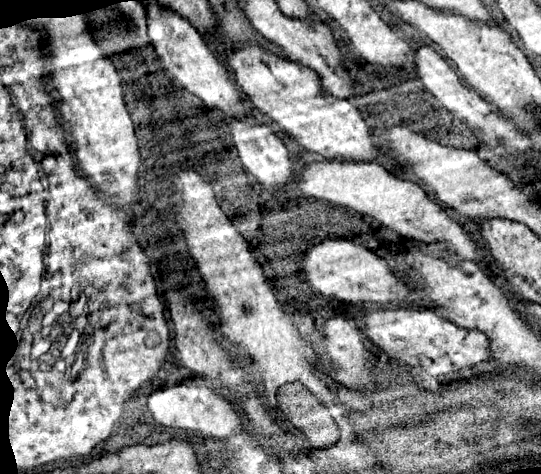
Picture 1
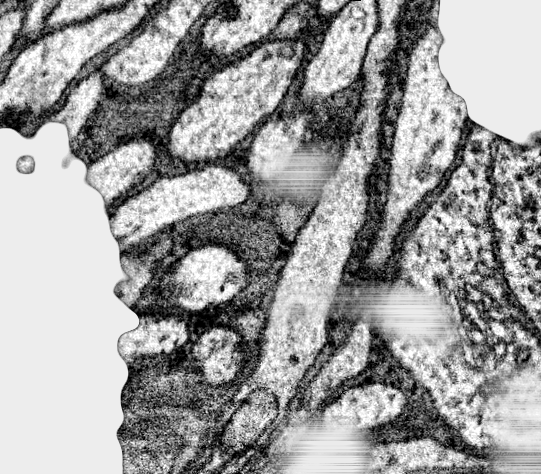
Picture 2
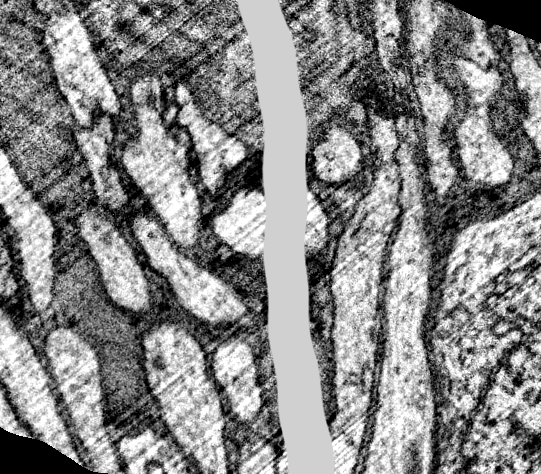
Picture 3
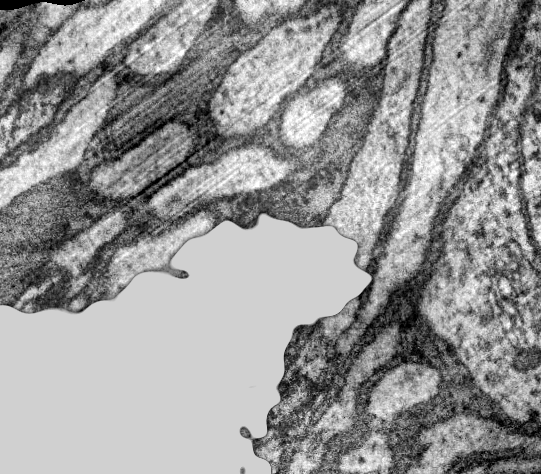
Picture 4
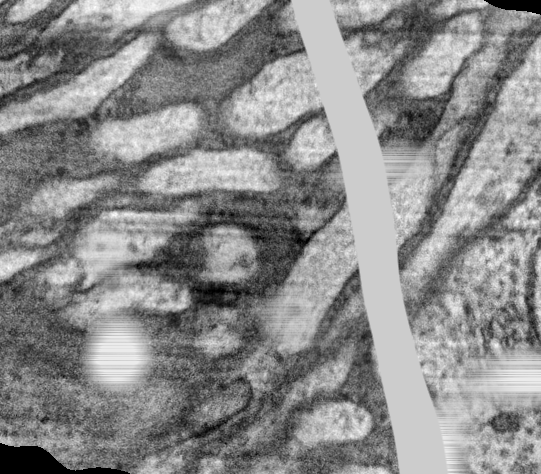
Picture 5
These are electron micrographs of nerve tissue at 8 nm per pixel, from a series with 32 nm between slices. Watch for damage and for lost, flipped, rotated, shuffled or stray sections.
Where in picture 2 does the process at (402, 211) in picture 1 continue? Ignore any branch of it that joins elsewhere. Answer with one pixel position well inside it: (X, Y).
(170, 200)

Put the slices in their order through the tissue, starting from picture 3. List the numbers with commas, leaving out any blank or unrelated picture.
3, 4, 5, 2, 1

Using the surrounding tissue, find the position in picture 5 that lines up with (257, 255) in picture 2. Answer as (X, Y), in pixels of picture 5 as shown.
(269, 245)

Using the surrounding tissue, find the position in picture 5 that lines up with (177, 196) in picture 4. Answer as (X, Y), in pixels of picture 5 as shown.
(179, 175)

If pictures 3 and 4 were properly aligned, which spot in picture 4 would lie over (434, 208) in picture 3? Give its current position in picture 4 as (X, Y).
(391, 324)

